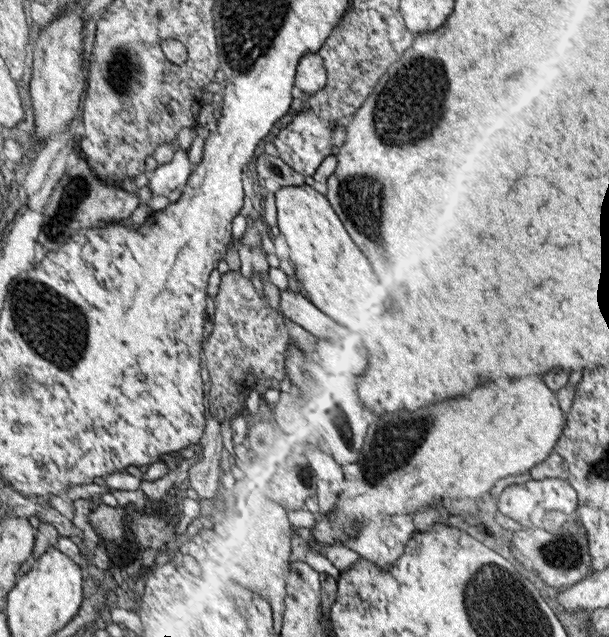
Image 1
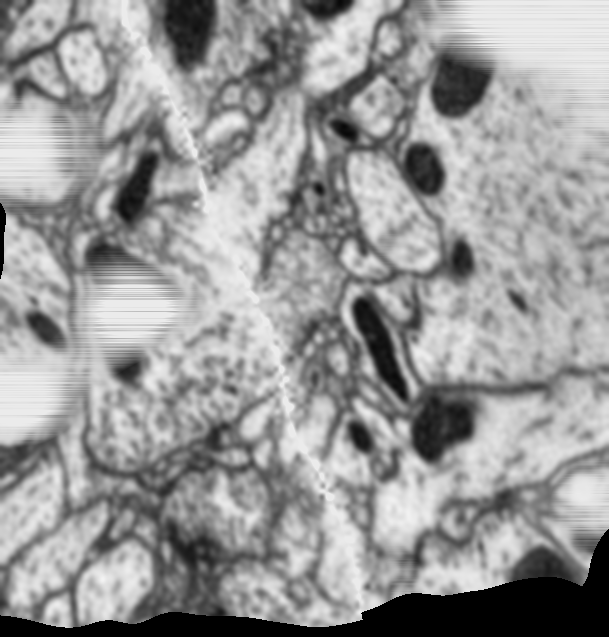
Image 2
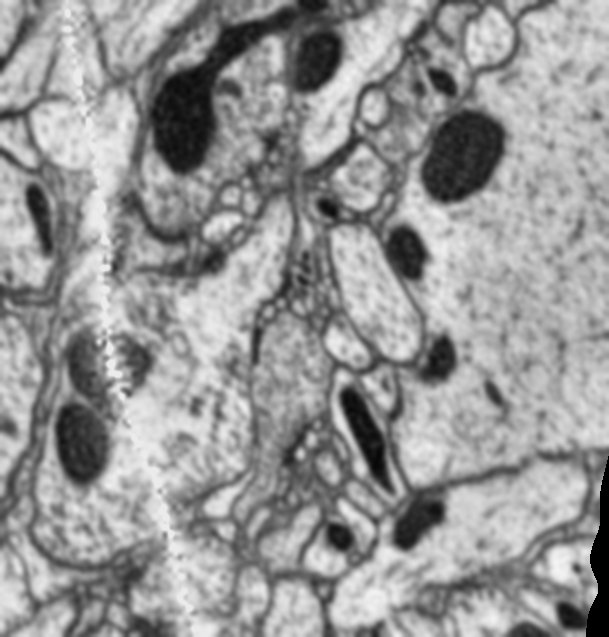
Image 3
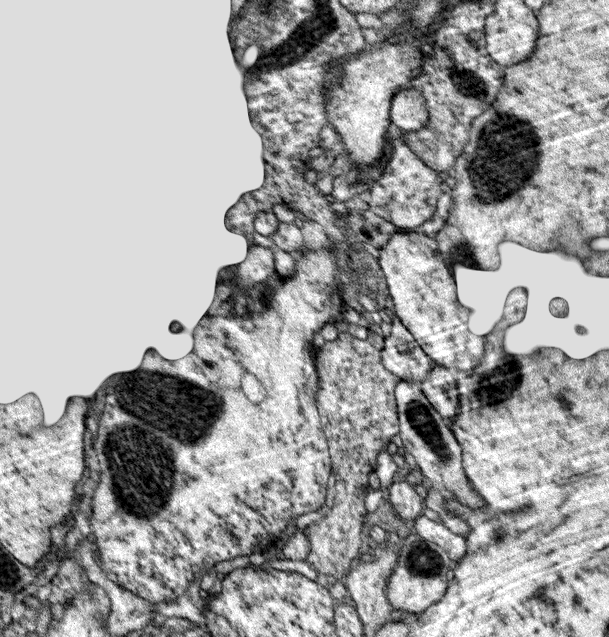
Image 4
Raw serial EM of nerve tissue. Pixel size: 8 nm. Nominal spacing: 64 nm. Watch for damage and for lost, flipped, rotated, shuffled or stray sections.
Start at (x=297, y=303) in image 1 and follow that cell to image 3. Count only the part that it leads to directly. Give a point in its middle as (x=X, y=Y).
(x=339, y=338)

